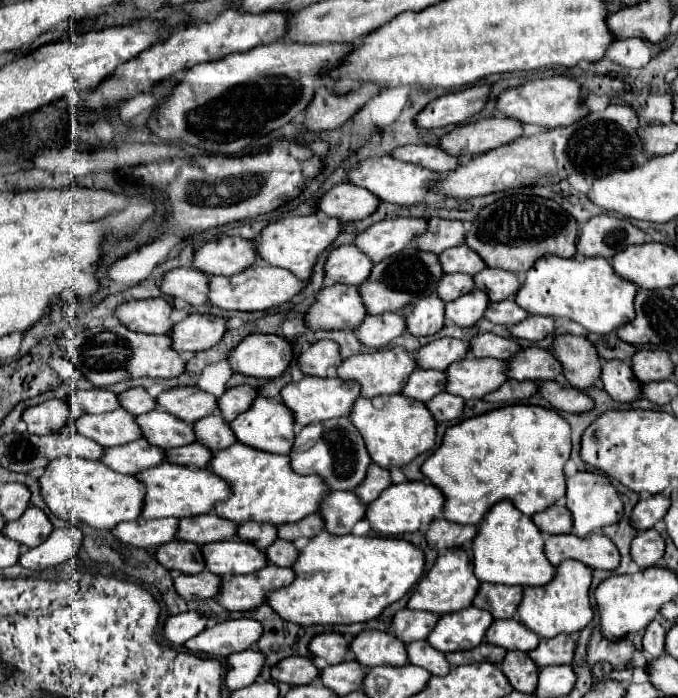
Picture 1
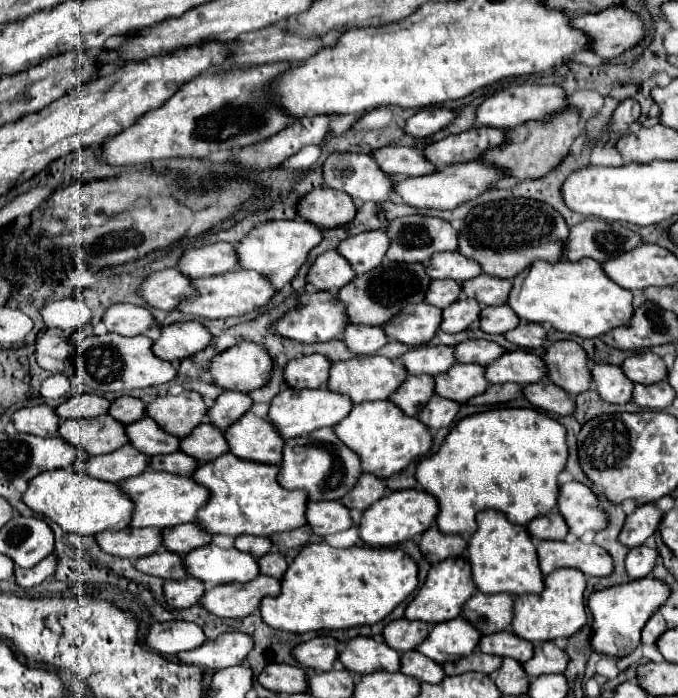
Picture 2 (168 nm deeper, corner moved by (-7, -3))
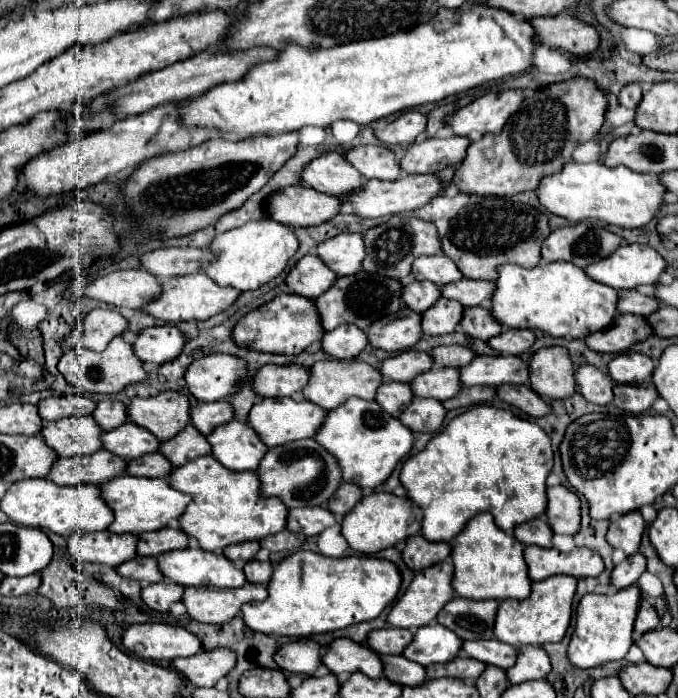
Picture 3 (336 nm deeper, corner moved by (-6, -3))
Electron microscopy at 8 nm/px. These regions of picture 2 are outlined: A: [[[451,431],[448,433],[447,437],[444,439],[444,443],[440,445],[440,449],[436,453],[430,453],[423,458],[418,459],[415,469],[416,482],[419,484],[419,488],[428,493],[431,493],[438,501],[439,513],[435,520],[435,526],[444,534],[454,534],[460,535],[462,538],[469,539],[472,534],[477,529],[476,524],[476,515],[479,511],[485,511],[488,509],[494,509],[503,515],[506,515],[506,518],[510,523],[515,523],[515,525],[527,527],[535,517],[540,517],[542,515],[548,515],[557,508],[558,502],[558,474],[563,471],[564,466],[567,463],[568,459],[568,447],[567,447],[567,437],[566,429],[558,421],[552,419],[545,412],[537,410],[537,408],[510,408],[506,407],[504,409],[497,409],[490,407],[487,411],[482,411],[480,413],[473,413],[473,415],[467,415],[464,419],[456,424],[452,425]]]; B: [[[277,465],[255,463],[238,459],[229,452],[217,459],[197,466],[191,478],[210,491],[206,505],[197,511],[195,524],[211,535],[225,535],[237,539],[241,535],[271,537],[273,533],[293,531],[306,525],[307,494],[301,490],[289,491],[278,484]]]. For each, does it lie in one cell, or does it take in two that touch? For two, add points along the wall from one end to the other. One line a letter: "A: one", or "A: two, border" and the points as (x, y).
A: one
B: one

